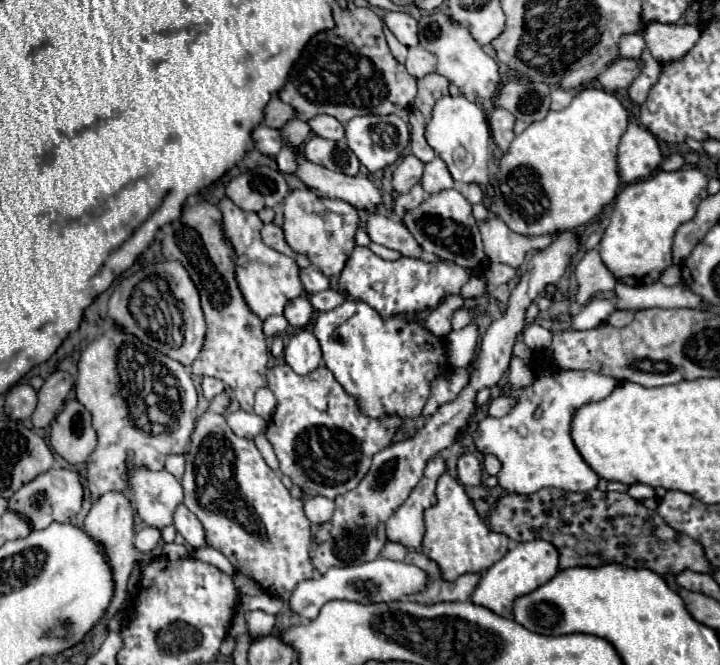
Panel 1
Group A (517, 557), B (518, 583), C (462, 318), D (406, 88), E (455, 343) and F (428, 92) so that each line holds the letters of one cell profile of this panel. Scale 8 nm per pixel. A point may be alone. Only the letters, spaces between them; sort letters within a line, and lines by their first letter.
A B
C
D
E
F

